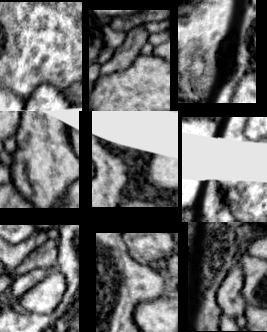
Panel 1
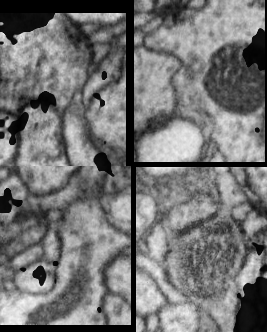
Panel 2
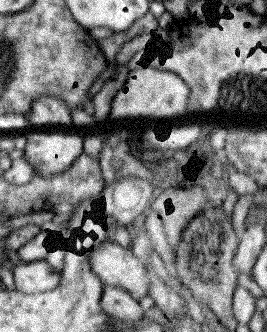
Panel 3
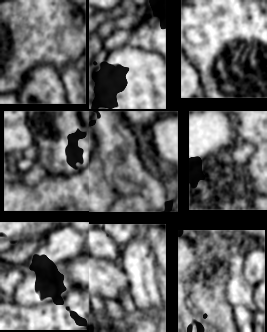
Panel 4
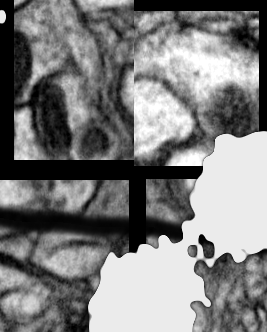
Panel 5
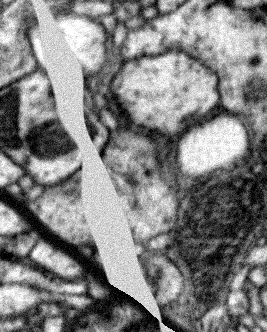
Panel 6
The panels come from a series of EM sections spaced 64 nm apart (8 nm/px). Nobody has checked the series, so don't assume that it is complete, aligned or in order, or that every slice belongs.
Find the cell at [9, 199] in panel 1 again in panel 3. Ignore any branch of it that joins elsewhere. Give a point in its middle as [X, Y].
[22, 171]

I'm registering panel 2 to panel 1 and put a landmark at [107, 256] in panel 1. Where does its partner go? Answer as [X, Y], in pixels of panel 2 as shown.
[88, 222]

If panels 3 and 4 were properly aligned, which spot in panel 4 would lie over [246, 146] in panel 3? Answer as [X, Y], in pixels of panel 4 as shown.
[261, 163]

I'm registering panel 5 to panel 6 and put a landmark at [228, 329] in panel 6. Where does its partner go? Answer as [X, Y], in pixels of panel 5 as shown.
[246, 310]

